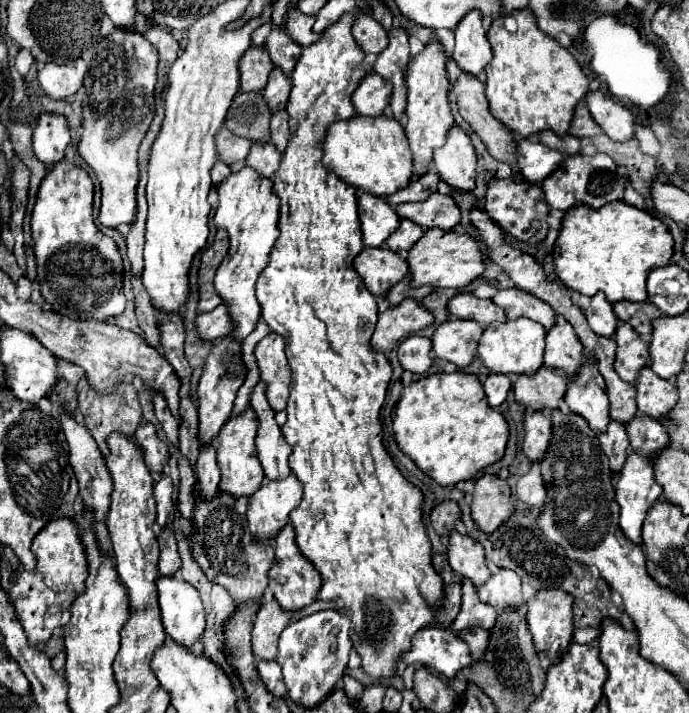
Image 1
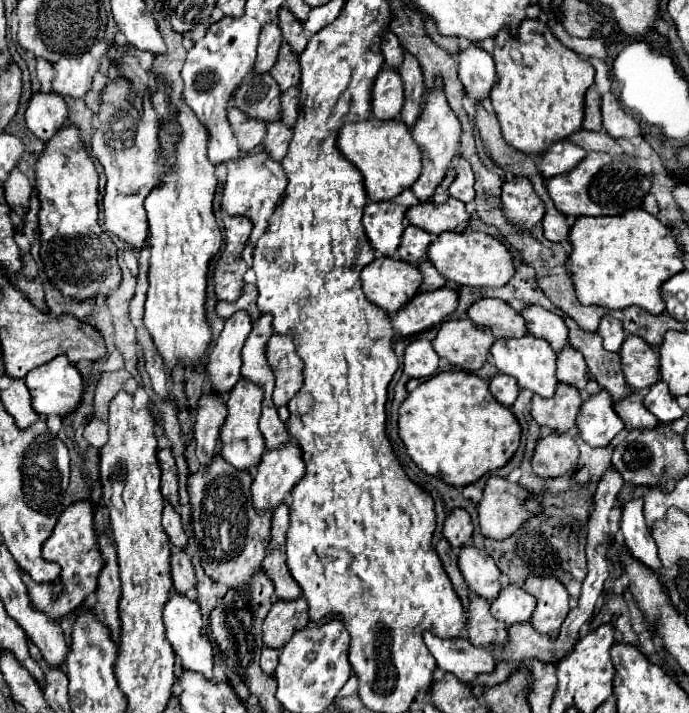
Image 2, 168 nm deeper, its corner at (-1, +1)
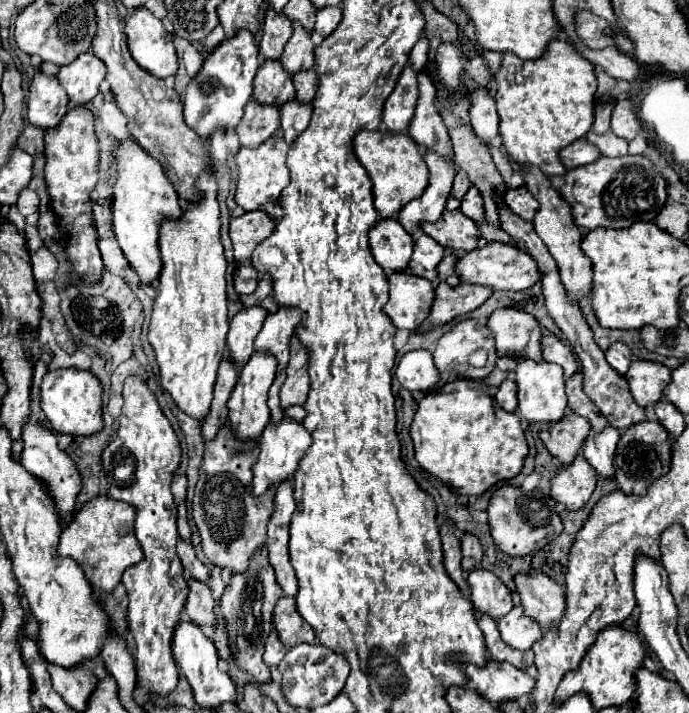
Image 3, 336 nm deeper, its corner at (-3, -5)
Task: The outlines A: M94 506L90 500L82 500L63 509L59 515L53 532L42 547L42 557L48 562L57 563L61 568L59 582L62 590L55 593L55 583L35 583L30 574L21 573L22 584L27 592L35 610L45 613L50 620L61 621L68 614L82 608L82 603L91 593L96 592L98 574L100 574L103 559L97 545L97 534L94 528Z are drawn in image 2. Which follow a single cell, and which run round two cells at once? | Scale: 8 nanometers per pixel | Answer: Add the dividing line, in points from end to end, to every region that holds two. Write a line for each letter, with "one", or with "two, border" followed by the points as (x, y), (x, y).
A: one

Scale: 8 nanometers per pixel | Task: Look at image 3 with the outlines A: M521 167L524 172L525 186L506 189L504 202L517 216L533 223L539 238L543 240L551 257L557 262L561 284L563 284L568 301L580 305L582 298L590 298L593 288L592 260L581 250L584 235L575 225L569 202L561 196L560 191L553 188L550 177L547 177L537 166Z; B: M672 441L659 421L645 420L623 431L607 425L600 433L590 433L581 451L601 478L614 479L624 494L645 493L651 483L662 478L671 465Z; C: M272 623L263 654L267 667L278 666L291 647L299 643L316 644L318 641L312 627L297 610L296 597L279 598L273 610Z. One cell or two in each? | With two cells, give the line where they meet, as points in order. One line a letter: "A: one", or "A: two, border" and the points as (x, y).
A: two, border (526, 186), (538, 203), (532, 221)
B: two, border (620, 431), (613, 455), (614, 478)
C: two, border (273, 625), (278, 638), (287, 649)

